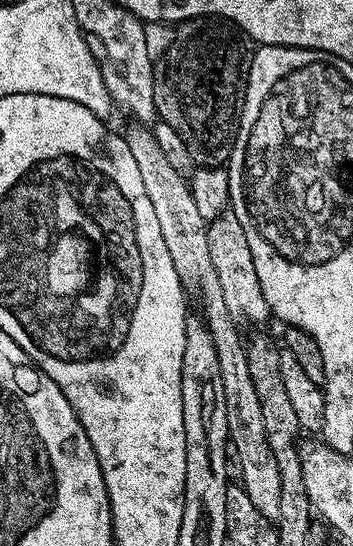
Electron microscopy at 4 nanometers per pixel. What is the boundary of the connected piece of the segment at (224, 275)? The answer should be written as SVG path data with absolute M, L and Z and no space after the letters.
M221 217L210 222L206 228L208 254L211 255L211 263L215 267L216 278L219 279L224 307L230 320L240 328L244 329L247 325L261 325L267 319L270 320L272 313L269 304L263 297L262 288L259 286L253 256L247 245L243 227L240 227L236 218L227 219Z

